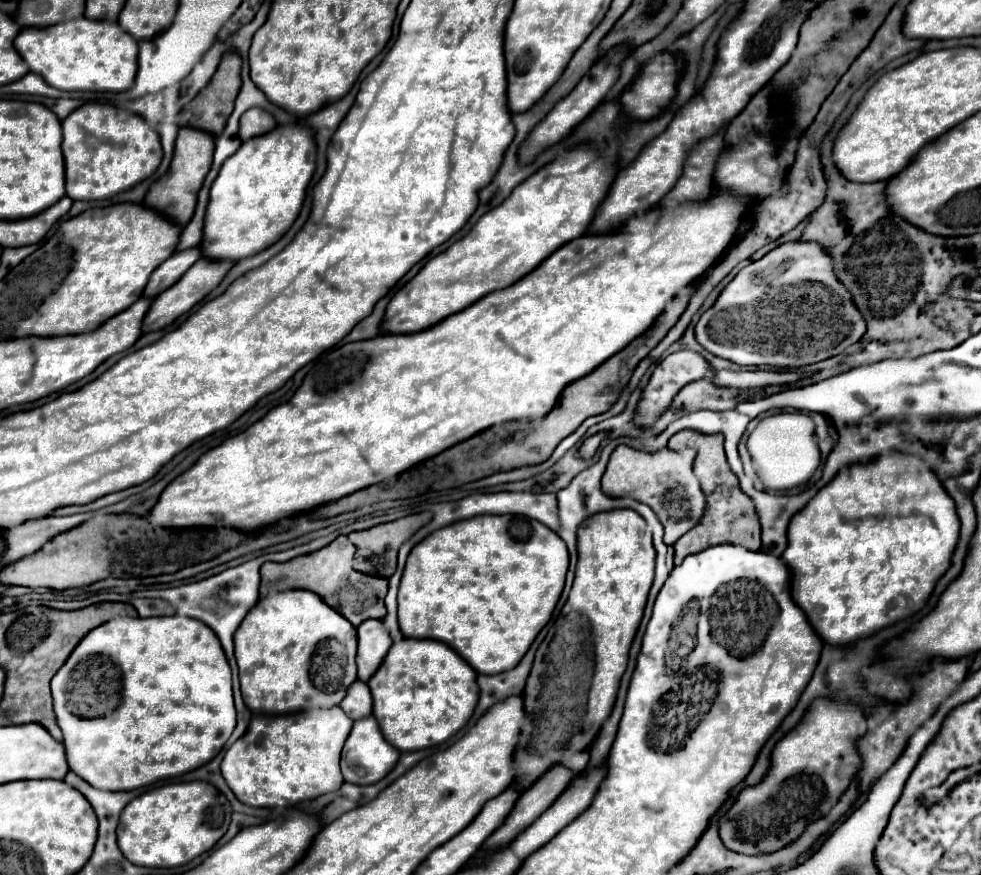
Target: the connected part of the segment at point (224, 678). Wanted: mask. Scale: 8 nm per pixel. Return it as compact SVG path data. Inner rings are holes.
M180 615L148 617L148 619L116 617L116 619L106 621L100 627L92 629L76 645L76 649L72 651L68 661L54 675L52 697L54 697L54 711L56 711L56 717L58 717L58 725L64 733L64 747L66 747L66 757L68 757L70 769L76 771L76 775L80 775L84 781L92 783L92 787L100 787L100 789L106 789L106 791L132 791L132 789L138 789L138 787L148 787L156 781L172 779L172 777L184 775L192 769L198 769L198 767L206 765L208 761L212 761L220 753L220 749L224 747L224 743L228 741L228 737L232 735L232 729L236 725L236 711L234 711L234 699L232 699L232 671L230 671L230 665L224 657L220 641L216 639L216 633L210 627L206 627L202 621L190 619L190 617L180 617ZM92 651L100 651L100 655L112 655L112 659L116 659L116 663L120 663L120 667L124 667L124 703L120 703L120 711L116 711L116 715L104 715L104 719L76 719L76 715L68 715L68 711L64 711L64 683L68 683L68 671L72 671L72 667L76 667L76 659L84 659L84 655L92 655Z

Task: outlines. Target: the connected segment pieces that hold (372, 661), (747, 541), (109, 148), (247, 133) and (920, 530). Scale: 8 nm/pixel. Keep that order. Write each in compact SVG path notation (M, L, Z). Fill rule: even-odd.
M366 619L358 627L358 655L356 655L358 677L364 681L370 679L390 647L392 639L384 621Z
M700 483L706 495L706 509L696 527L684 533L674 545L674 563L682 563L682 559L690 553L698 553L716 543L736 543L758 551L762 545L760 539L760 521L756 515L754 501L740 489L738 483Z
M86 103L74 109L64 121L66 195L70 199L106 199L148 179L162 161L158 133L136 113L114 105ZM90 139L90 145L86 145Z
M252 107L240 119L240 139L248 141L256 135L264 135L264 133L272 131L272 127L276 127L274 117L260 107Z
M884 451L884 455L880 453L878 457L872 457L870 461L842 467L832 477L832 481L828 481L808 501L808 505L792 517L792 523L788 527L788 549L784 551L782 559L792 569L792 595L794 595L794 601L808 615L808 621L812 623L816 633L826 643L846 645L846 643L852 643L856 639L868 637L872 631L888 627L888 625L892 625L892 623L896 623L896 621L900 621L904 617L914 615L916 611L920 611L924 607L926 599L930 597L936 581L950 567L950 557L952 557L952 551L956 547L958 533L960 533L960 519L956 515L954 499L948 495L948 491L944 489L944 485L938 479L938 475L934 475L932 469L928 469L928 465L920 457L916 457L916 455L908 455L908 453L902 453L902 451Z

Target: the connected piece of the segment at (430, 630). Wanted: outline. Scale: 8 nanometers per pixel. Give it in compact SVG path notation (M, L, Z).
M476 515L476 517L470 517L470 519L456 521L452 525L446 525L442 529L430 533L418 545L414 545L414 549L410 551L408 561L406 561L406 569L404 569L404 575L402 575L400 591L398 591L398 621L400 621L400 629L402 629L404 637L412 637L412 639L436 639L436 641L442 641L442 643L450 645L478 673L508 671L508 669L516 667L516 663L520 663L520 659L526 655L526 651L530 649L530 645L536 639L536 635L550 621L550 617L554 613L554 607L556 607L559 601L560 593L564 589L566 571L568 571L568 549L564 547L564 541L552 529L544 527L544 523L540 523L536 519L520 517L516 521L516 515Z

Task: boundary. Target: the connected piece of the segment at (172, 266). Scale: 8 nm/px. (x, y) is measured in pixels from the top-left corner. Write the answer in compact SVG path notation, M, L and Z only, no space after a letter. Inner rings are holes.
M200 245L192 247L188 251L176 251L170 259L166 259L150 277L150 283L146 285L144 295L156 297L164 289L168 289L172 283L176 283L196 261L200 259Z

